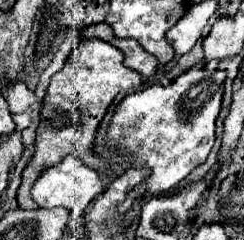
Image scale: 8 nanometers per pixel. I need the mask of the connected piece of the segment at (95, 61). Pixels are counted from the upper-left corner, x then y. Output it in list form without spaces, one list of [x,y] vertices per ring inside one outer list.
[[[97,23],[97,25],[85,27],[81,31],[81,39],[85,39],[85,41],[79,43],[73,57],[63,65],[61,71],[57,71],[51,77],[47,95],[43,99],[41,123],[37,127],[37,139],[35,139],[35,155],[23,171],[23,181],[17,191],[17,201],[19,201],[19,207],[23,207],[23,209],[39,207],[31,199],[31,187],[35,185],[35,181],[41,177],[41,173],[45,169],[61,163],[67,155],[79,155],[87,163],[87,167],[115,175],[111,159],[101,159],[101,157],[95,157],[95,153],[93,153],[97,129],[99,129],[109,105],[121,91],[139,89],[141,75],[153,75],[157,71],[157,59],[151,53],[143,51],[143,47],[135,39],[115,37],[115,33],[111,31],[111,27],[107,23]]]

